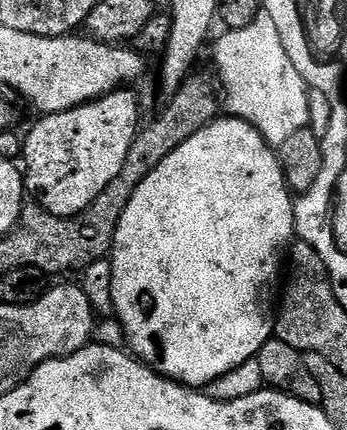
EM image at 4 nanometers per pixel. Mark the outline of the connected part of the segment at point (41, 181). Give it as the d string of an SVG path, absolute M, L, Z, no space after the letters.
M119 90L117 92L110 92L107 96L102 96L98 100L82 104L79 108L64 110L51 116L42 116L39 121L39 124L30 133L25 133L22 145L22 156L24 161L26 160L26 164L24 163L24 175L26 177L27 193L32 197L33 203L40 205L44 210L48 210L48 214L56 214L57 216L75 216L80 214L110 185L112 178L116 178L116 174L120 174L120 166L124 166L124 162L128 158L128 150L140 131L140 123L138 124L138 100L130 93L130 90Z

